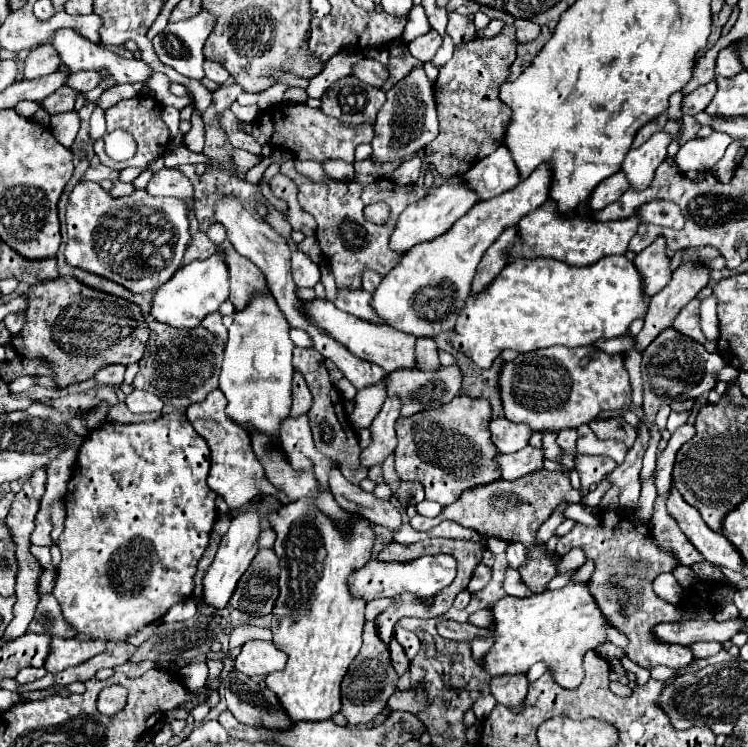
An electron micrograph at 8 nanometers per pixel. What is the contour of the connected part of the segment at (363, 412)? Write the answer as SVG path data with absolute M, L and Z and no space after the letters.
M382 379L380 383L366 387L360 391L360 395L356 393L354 397L355 407L354 413L349 416L349 422L355 430L358 427L368 427L380 411L384 399L387 398L386 381Z

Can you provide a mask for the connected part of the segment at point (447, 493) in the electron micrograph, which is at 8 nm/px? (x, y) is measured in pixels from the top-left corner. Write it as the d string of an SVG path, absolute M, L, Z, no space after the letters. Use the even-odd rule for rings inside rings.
M454 397L452 403L440 409L400 417L396 421L398 445L394 451L398 477L402 481L420 481L426 499L444 507L454 503L464 489L500 479L500 471L494 465L494 455L498 455L498 451L488 431L490 417L490 403L472 397Z

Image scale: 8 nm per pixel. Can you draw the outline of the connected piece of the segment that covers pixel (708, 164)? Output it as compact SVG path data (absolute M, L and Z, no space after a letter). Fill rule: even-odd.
M712 133L710 137L690 139L680 147L674 163L682 173L708 171L724 157L724 151L730 143L732 141L726 137L726 133Z

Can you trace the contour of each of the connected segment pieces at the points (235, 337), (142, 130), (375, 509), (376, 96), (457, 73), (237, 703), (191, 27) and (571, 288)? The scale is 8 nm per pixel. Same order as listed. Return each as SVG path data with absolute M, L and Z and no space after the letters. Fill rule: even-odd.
M270 295L254 297L244 311L234 315L234 323L228 329L220 389L228 399L226 415L248 433L260 431L272 439L280 439L282 423L290 417L294 343L288 331L290 325Z
M140 93L140 95L132 97L132 99L122 99L122 101L118 101L116 105L112 105L110 109L106 109L106 133L110 133L110 131L114 131L114 129L118 129L118 127L124 127L124 129L128 129L128 131L134 135L134 139L136 139L136 143L138 143L138 153L136 153L130 161L116 163L116 161L112 161L112 159L104 153L104 139L96 139L94 151L96 151L96 155L100 157L102 165L106 165L106 167L110 167L110 169L124 169L124 167L146 169L146 167L150 165L150 161L162 157L162 155L166 153L166 149L170 147L170 131L168 131L166 123L162 121L162 105L160 105L156 99L148 97L146 93Z
M340 471L330 473L330 491L338 505L342 505L342 509L362 515L364 519L374 521L376 525L384 525L392 533L402 527L400 511L392 505L390 499L378 499L374 493L362 491L358 485L346 481Z
M344 77L336 81L322 95L322 113L336 117L338 121L354 125L354 113L364 113L364 121L374 123L376 113L386 101L386 93L372 85L358 81L356 77Z
M504 25L492 39L472 39L454 49L454 57L440 69L436 91L436 107L440 133L426 145L426 161L442 177L466 173L468 167L500 147L506 125L510 123L510 109L500 101L500 85L506 81L508 67L516 57L514 25Z
M230 671L222 681L222 689L228 709L240 723L258 725L258 729L290 729L294 725L294 721L282 713L274 691L270 691L260 679Z
M200 11L196 17L168 23L162 33L154 37L154 51L158 59L174 67L178 73L194 79L202 79L202 47L214 27L214 17L206 11Z
M624 255L602 257L602 261L596 261L588 267L568 267L564 265L564 261L550 257L532 261L516 259L502 269L502 273L486 291L482 291L478 297L470 295L466 307L458 315L454 327L456 335L450 337L450 341L456 349L462 349L468 357L472 357L478 367L488 369L502 349L514 349L518 353L528 353L552 345L572 349L580 345L590 345L598 339L620 337L628 331L630 323L638 317L644 317L646 311L648 297L644 293L642 275L638 273L636 265L632 265L632 261L628 261Z

